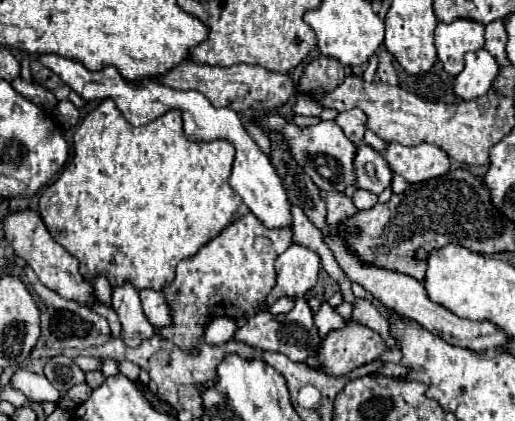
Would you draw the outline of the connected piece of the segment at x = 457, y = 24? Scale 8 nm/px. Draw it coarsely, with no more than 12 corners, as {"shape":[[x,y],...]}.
{"shape":[[469,19],[439,23],[437,57],[449,75],[465,53],[485,47],[485,27]]}

